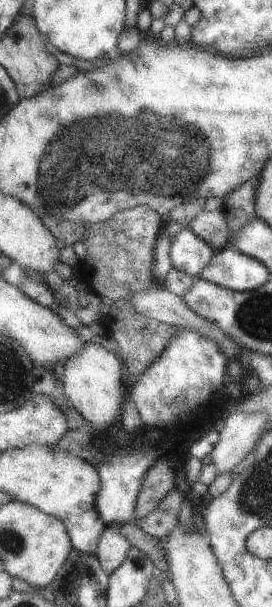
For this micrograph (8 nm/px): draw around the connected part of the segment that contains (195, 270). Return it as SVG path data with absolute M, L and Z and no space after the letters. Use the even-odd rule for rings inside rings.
M185 227L177 233L170 244L173 269L197 277L204 266L214 257L215 250L201 240L191 229Z

